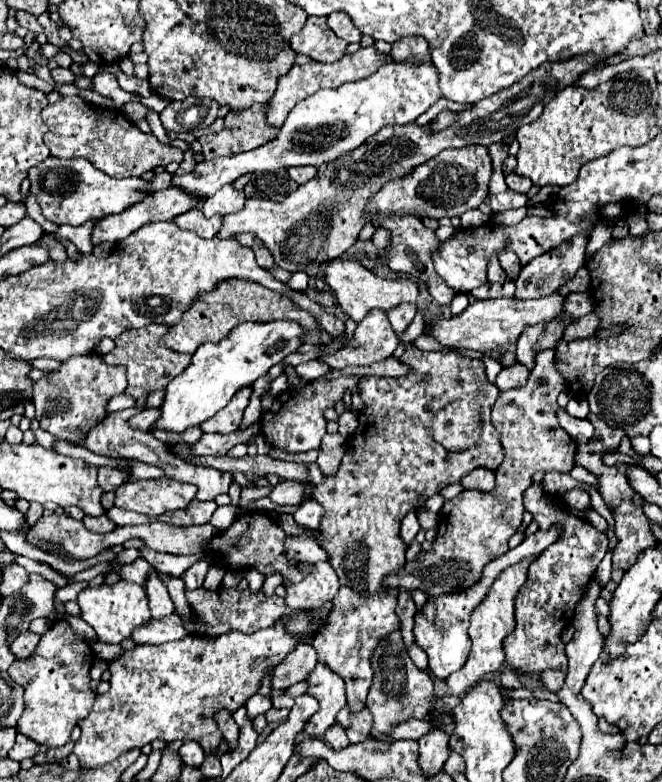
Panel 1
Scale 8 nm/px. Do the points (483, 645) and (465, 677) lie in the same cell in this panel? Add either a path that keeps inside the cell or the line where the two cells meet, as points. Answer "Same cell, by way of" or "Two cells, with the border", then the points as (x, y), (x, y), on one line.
Same cell, by way of (477, 652)

